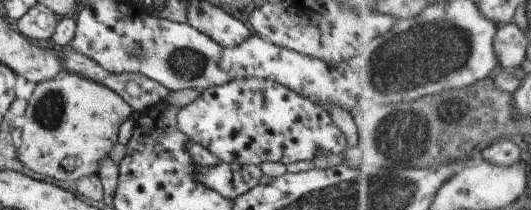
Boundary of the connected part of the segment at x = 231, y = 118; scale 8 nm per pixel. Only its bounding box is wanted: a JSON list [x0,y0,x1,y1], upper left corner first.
[177,79,348,166]

